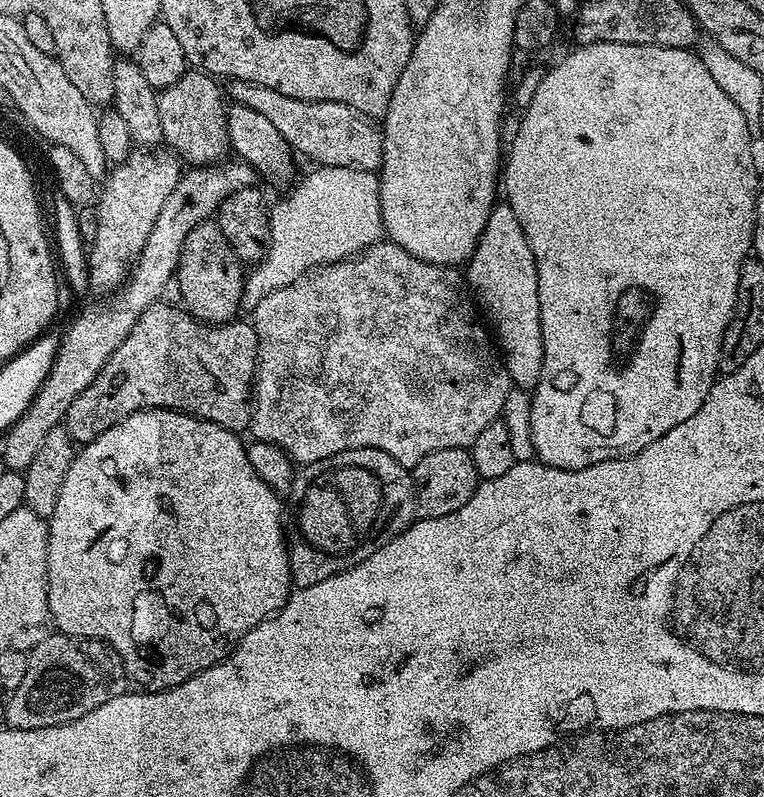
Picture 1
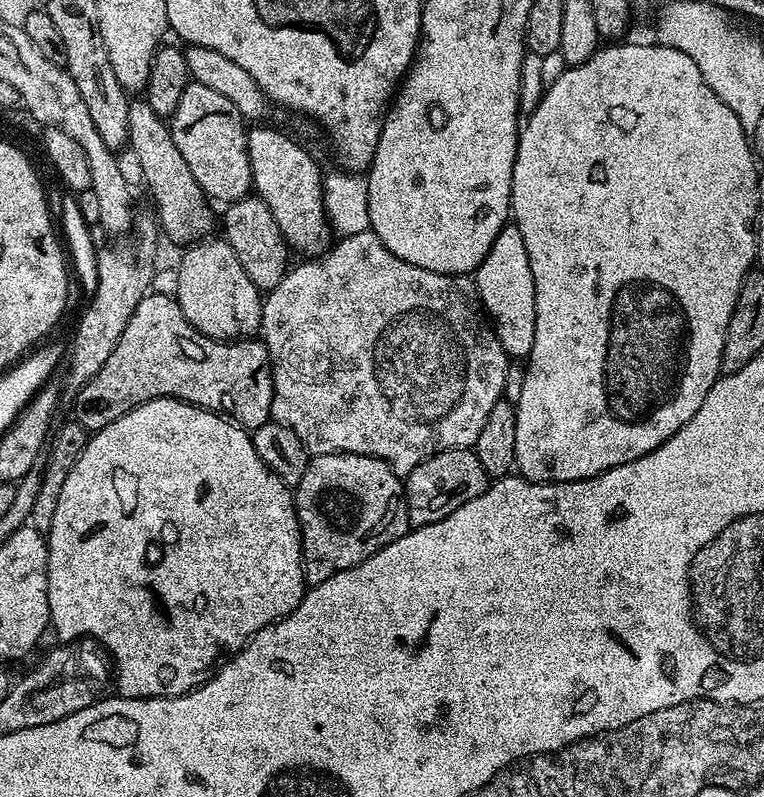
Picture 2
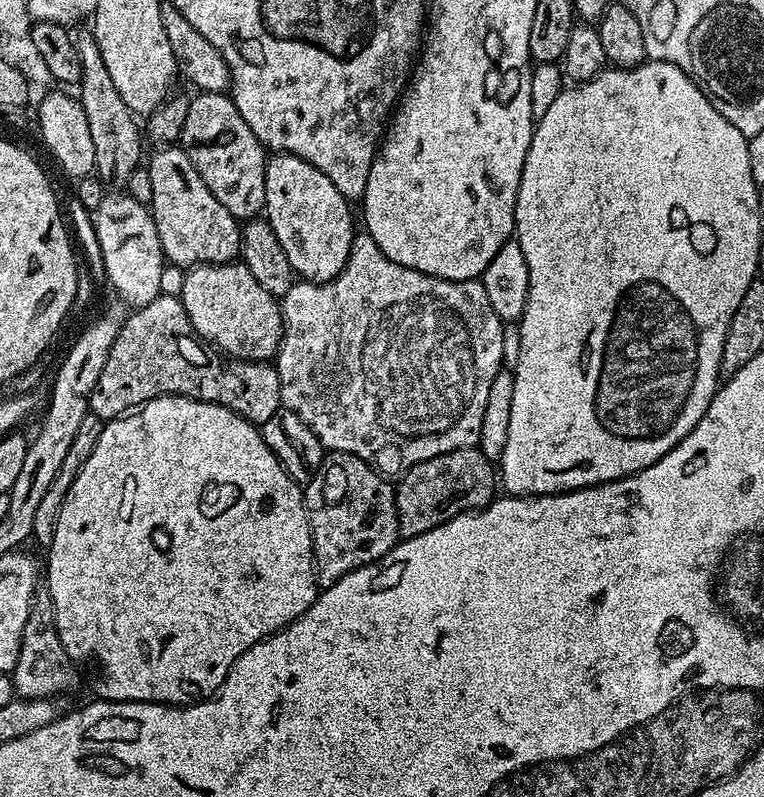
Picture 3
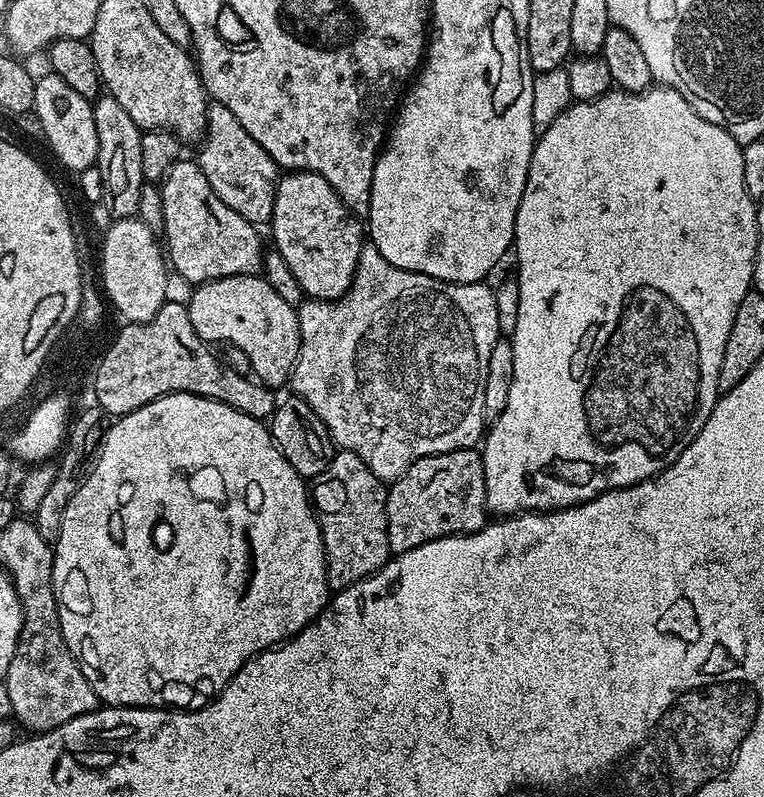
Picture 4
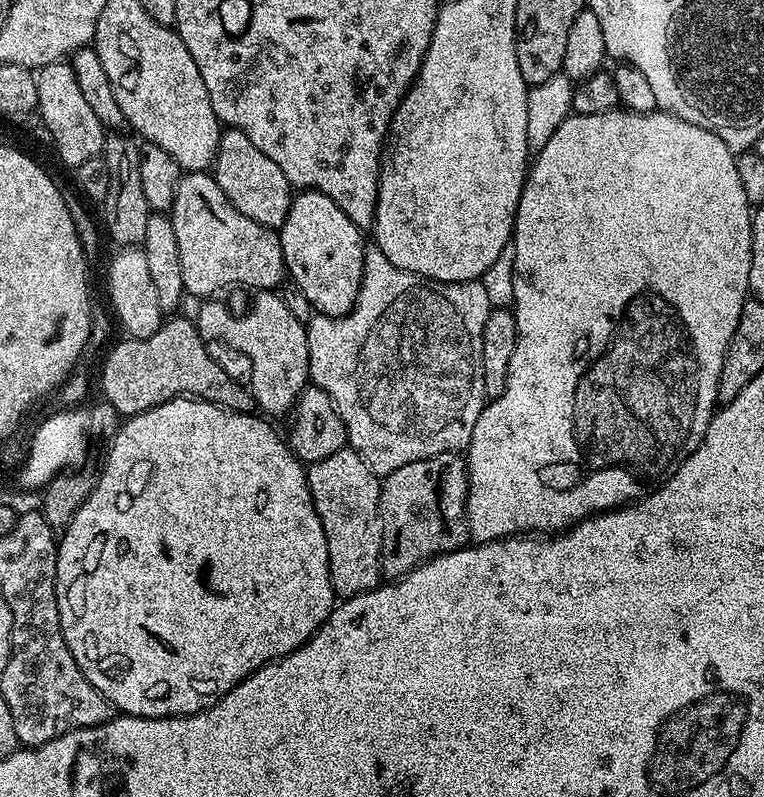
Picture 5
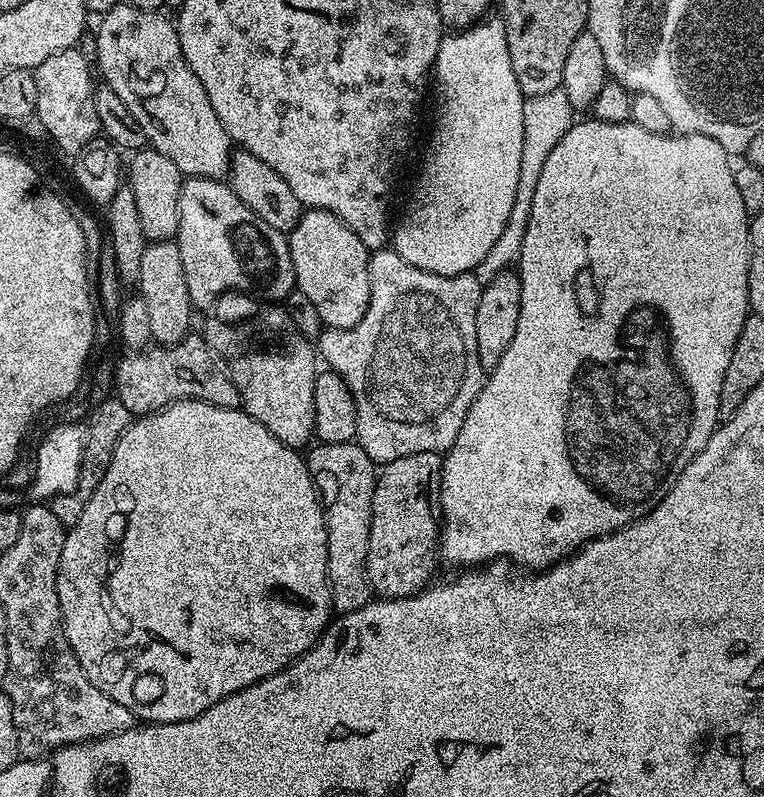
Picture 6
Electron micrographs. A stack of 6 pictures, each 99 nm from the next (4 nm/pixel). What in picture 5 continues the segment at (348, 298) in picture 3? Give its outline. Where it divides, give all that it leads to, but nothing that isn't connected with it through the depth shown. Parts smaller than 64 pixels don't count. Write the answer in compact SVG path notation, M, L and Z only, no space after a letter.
M375 242L369 243L364 250L364 269L360 293L356 305L345 316L313 315L307 321L308 329L308 374L311 383L330 394L330 402L338 410L342 422L346 426L348 444L352 451L360 455L370 466L370 470L383 478L390 475L398 466L406 466L410 462L418 462L422 458L430 458L443 452L463 453L474 434L474 422L478 422L478 414L482 414L486 397L482 382L482 330L486 330L486 318L493 306L487 300L486 290L480 280L470 280L467 284L447 284L441 280L431 280L413 272L402 270L382 254Z

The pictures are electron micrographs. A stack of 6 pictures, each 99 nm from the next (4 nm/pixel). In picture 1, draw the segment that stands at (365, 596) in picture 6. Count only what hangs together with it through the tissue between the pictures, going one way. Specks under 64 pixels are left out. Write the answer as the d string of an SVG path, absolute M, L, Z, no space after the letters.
M355 448L354 450L346 450L342 454L334 454L330 458L322 458L313 464L303 465L297 471L292 483L292 489L286 493L286 539L288 542L288 561L290 562L290 574L292 575L293 585L296 588L314 586L314 582L323 582L325 578L330 578L334 574L345 572L354 566L358 566L358 562L370 558L370 554L374 554L382 546L386 546L386 542L390 542L395 536L405 532L414 522L417 512L416 485L412 483L411 471L405 465L398 463L394 458L390 458L390 454L386 454L382 450Z

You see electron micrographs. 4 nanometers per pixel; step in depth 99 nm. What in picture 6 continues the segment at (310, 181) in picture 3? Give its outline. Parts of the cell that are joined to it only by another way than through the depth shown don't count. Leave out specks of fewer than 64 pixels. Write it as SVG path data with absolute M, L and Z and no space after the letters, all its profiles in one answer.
M309 208L301 215L300 220L294 226L292 232L287 233L290 258L294 262L294 274L296 275L296 288L318 310L318 318L328 328L353 328L362 322L366 314L366 306L370 302L370 270L368 262L370 250L362 246L358 234L350 230L334 214L330 214L321 208Z

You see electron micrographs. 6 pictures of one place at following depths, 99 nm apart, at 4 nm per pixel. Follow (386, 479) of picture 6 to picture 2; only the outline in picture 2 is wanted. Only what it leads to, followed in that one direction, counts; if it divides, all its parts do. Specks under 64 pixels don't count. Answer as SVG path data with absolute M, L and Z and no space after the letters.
M455 448L426 458L421 464L414 466L414 470L410 470L408 476L403 477L403 482L408 523L412 528L421 528L430 522L438 522L442 518L446 518L446 514L454 514L454 510L458 510L458 506L466 506L466 502L470 502L470 498L478 498L478 494L487 490L490 478L486 474L486 470L482 470L482 462L478 462L473 449Z

